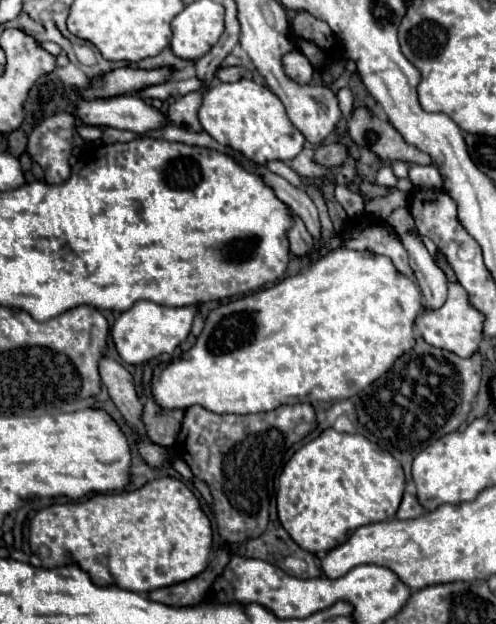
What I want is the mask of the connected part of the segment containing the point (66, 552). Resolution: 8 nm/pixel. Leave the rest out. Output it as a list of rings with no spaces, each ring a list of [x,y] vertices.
[[[160,476],[142,488],[120,494],[96,494],[84,502],[54,504],[40,510],[30,522],[30,548],[42,560],[42,568],[78,564],[96,586],[118,586],[146,594],[198,576],[208,566],[212,550],[212,524],[200,508],[194,492],[172,476]]]

